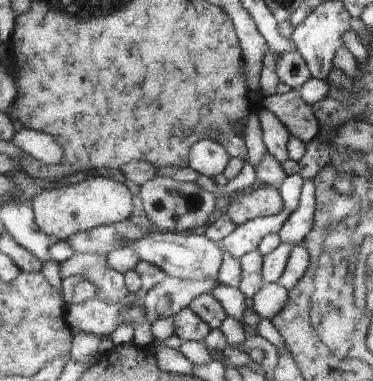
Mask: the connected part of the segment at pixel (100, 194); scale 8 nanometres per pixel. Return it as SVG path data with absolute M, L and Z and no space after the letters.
M93 177L72 186L39 191L31 201L36 222L42 231L57 241L67 241L78 232L85 232L126 221L133 214L133 196L127 186L109 178Z

